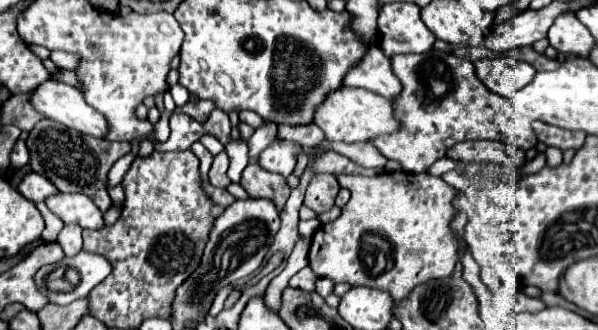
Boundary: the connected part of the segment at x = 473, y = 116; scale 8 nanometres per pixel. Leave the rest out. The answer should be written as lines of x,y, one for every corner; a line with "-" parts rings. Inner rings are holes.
432,49
428,53
394,55
390,63
394,75
402,81
402,97
394,97
392,101
394,117
412,125
414,173
426,171
430,163
444,157
446,151
460,141
494,139
522,151
536,145
538,139
534,137
530,119
516,115
504,97
490,93
482,81
478,81
474,65
468,59

